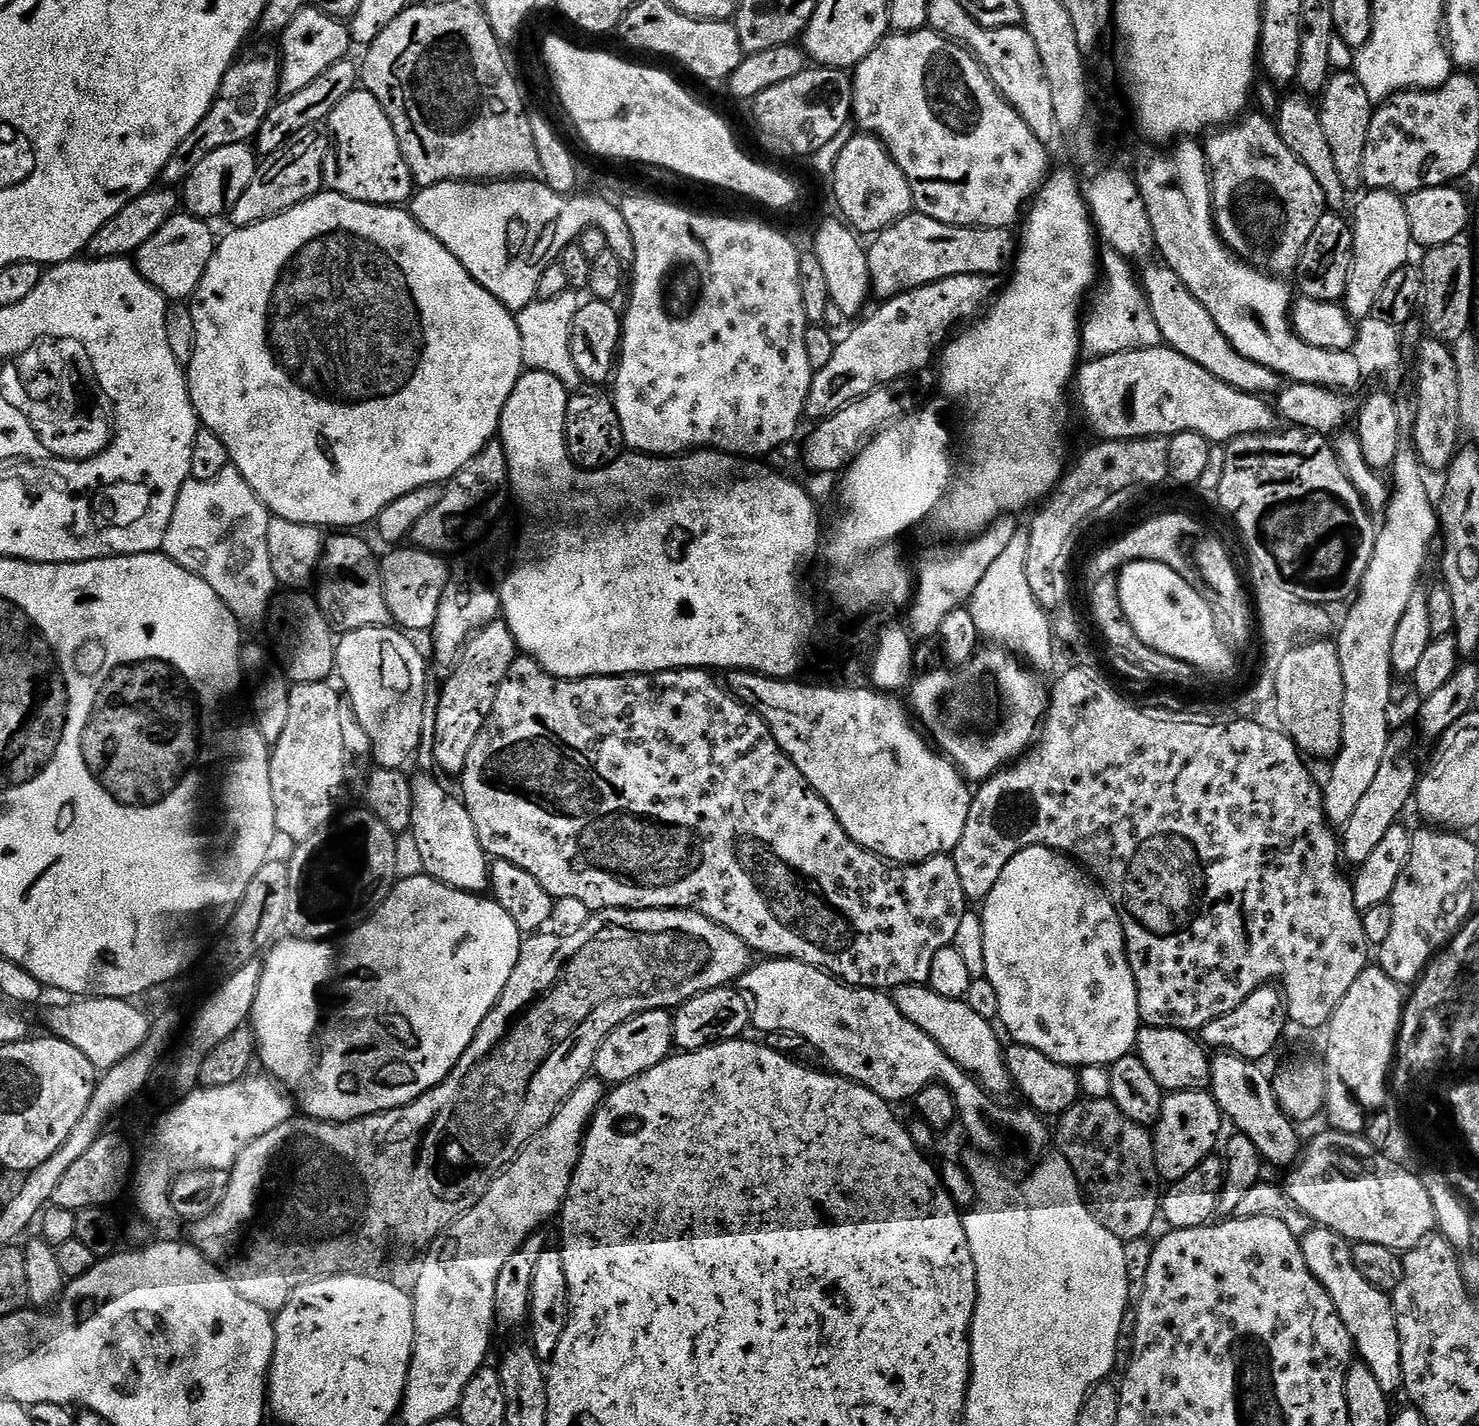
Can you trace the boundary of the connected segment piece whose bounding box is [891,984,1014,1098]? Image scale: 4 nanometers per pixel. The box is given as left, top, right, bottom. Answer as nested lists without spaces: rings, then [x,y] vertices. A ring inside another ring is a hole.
[[[904,984],[891,993],[892,1001],[907,1020],[914,1022],[918,1030],[925,1032],[963,1072],[968,1072],[992,1096],[1008,1098],[1013,1095],[1014,1085],[1008,1069],[1006,1048],[996,1037],[993,1021],[978,1018],[964,1000],[942,998],[942,994],[919,984]]]

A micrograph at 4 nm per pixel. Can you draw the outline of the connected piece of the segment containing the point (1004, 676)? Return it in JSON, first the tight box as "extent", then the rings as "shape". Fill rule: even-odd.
{"extent":[910,646,1050,781],"shape":[[[999,646],[981,647],[973,656],[971,665],[963,670],[939,667],[913,682],[910,708],[927,739],[963,772],[965,780],[986,781],[1001,768],[1021,759],[1033,747],[1050,707],[1050,688],[1047,683],[1044,685],[1040,677],[1043,675],[1025,666],[1007,648]]]}

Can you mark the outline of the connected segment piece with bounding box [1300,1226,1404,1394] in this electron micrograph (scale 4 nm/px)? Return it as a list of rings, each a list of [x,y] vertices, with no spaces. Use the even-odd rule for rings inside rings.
[[[1313,1227],[1300,1240],[1302,1258],[1306,1258],[1306,1266],[1310,1274],[1330,1294],[1346,1330],[1352,1336],[1352,1343],[1359,1359],[1378,1378],[1378,1386],[1389,1394],[1399,1391],[1404,1382],[1402,1374],[1402,1350],[1396,1312],[1392,1309],[1392,1298],[1389,1293],[1378,1290],[1362,1278],[1352,1257],[1353,1245],[1329,1228]]]

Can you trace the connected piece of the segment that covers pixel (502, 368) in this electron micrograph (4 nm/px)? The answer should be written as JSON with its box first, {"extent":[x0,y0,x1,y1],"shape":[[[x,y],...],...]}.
{"extent":[186,190,526,530],"shape":[[[322,190],[316,196],[286,210],[280,216],[272,216],[269,220],[260,220],[257,224],[237,228],[229,233],[225,240],[223,237],[217,243],[216,252],[210,258],[210,266],[206,266],[206,274],[202,274],[202,282],[196,287],[196,295],[190,300],[196,331],[196,345],[194,346],[194,358],[186,365],[188,389],[201,425],[209,428],[214,434],[218,434],[218,438],[222,438],[222,443],[226,445],[228,451],[231,467],[238,469],[242,478],[246,478],[250,490],[254,490],[254,494],[258,494],[258,498],[267,506],[272,516],[281,516],[290,522],[299,524],[315,524],[316,527],[325,530],[359,529],[356,528],[359,524],[368,524],[371,520],[379,521],[391,504],[408,496],[414,490],[427,484],[443,485],[445,482],[451,481],[452,476],[458,474],[458,470],[462,470],[480,454],[487,444],[493,443],[497,439],[502,410],[506,406],[510,394],[514,394],[514,386],[526,371],[522,354],[522,334],[518,334],[518,322],[513,309],[498,302],[498,298],[494,298],[494,294],[490,294],[490,290],[483,288],[468,273],[466,266],[462,266],[462,262],[458,262],[458,258],[454,258],[454,254],[450,254],[450,250],[446,250],[446,246],[442,246],[442,242],[438,242],[438,238],[434,238],[434,234],[427,232],[403,207],[367,204],[351,200],[337,192]]]}

